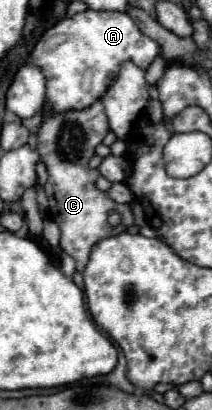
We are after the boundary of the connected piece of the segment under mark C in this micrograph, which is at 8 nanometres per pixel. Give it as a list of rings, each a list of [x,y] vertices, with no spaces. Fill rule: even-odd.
[[[96,100],[86,110],[66,110],[66,112],[54,112],[48,108],[40,128],[38,128],[38,152],[42,156],[42,162],[48,168],[48,184],[46,184],[46,196],[50,200],[48,216],[58,224],[62,238],[60,246],[66,254],[70,254],[76,260],[76,270],[82,272],[92,246],[108,236],[126,232],[132,224],[132,212],[128,204],[116,204],[106,196],[106,192],[100,192],[94,182],[100,176],[98,170],[88,168],[88,160],[94,156],[94,148],[102,142],[104,134],[108,132],[108,118],[104,112],[104,106],[100,100]],[[110,210],[118,210],[122,216],[120,226],[110,226],[108,216]]]

